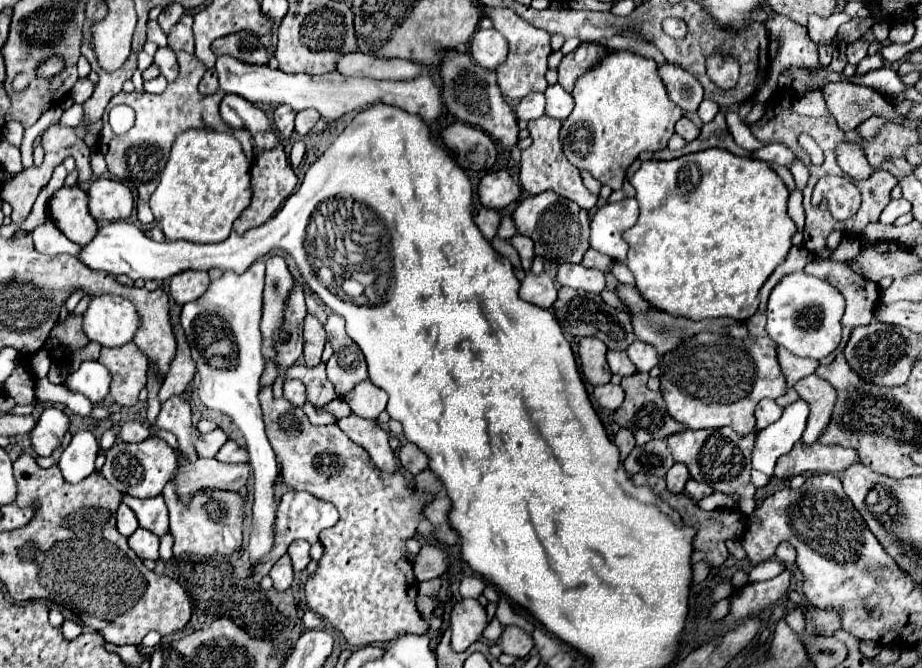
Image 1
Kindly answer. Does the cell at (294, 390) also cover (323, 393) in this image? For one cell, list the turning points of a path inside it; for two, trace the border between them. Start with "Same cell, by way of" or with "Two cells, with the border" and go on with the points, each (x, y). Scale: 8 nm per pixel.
Two cells, with the border (285, 380), (301, 380), (301, 382), (303, 382), (306, 388), (307, 400)

